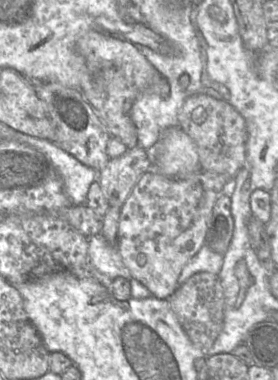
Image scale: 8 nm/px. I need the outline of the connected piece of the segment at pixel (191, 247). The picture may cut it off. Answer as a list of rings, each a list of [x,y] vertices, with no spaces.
[[[149,170],[139,178],[120,208],[116,246],[131,276],[144,285],[151,296],[168,299],[175,292],[182,268],[205,244],[208,223],[217,197],[232,187],[233,179],[206,171],[185,179],[171,179]]]

